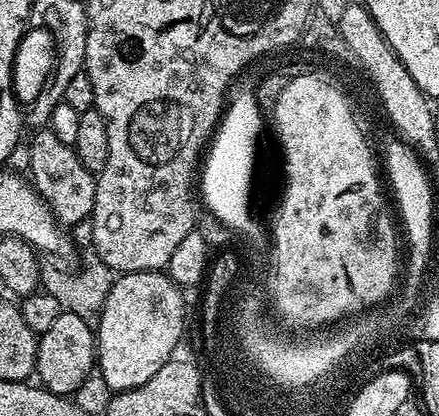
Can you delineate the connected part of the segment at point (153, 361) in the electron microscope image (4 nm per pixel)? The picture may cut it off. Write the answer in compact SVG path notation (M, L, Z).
M162 270L119 274L112 281L109 296L97 315L97 372L112 392L132 390L145 384L149 376L161 372L163 365L172 361L174 354L171 353L183 338L183 317L187 314L183 307L183 294L184 291Z

